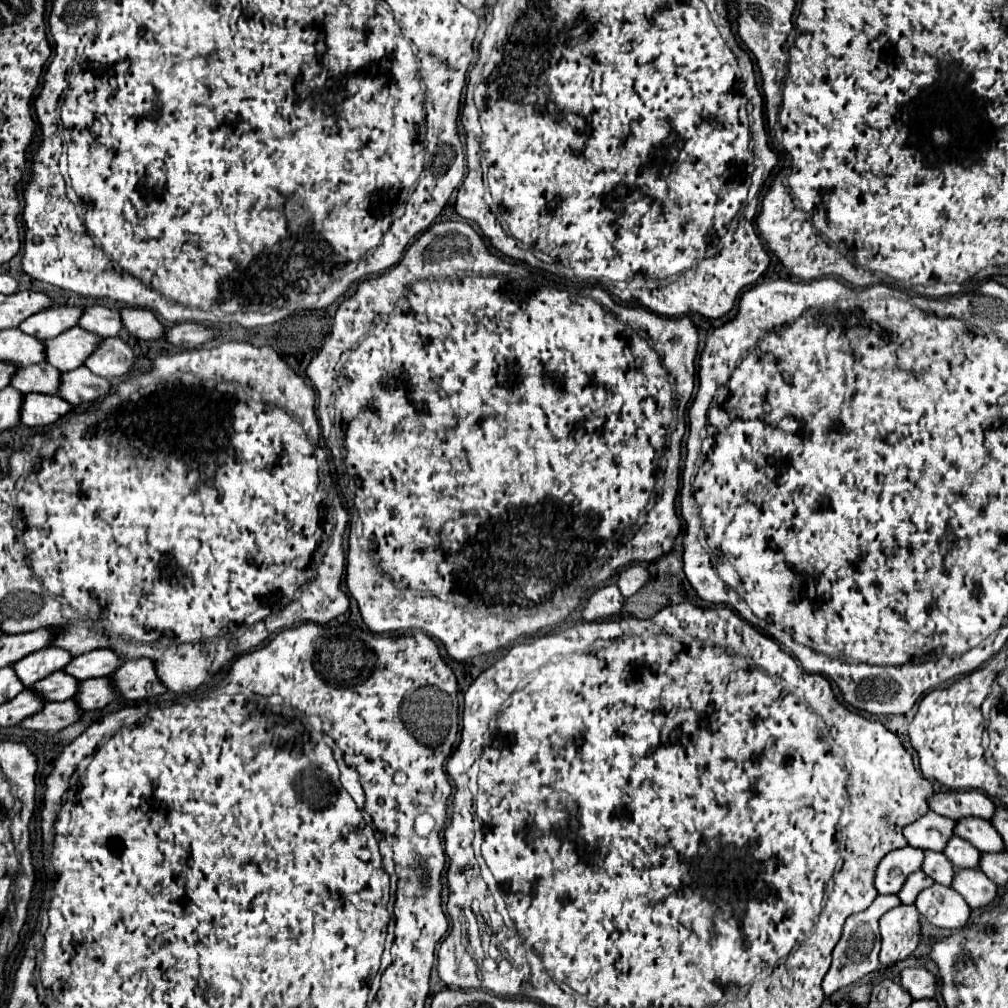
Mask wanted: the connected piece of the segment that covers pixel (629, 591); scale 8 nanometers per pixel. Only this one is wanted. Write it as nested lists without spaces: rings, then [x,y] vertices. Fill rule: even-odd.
[[[630,566],[630,568],[622,570],[622,574],[618,578],[618,588],[628,598],[628,596],[636,594],[648,582],[650,582],[650,572],[646,568],[642,568],[642,566]]]

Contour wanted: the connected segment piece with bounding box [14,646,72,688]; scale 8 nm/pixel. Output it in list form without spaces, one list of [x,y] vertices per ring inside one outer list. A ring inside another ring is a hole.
[[[48,646],[18,660],[14,664],[14,670],[22,680],[22,684],[30,688],[34,686],[34,682],[38,682],[38,678],[46,678],[46,674],[64,670],[70,664],[70,660],[72,660],[72,654],[66,654],[66,650],[58,646]]]

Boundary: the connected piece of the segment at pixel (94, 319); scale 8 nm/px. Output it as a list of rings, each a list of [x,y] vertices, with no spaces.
[[[90,306],[82,314],[78,326],[84,328],[84,330],[90,330],[90,332],[96,332],[104,338],[118,336],[122,332],[120,310],[112,310],[112,308],[106,308],[106,306]]]

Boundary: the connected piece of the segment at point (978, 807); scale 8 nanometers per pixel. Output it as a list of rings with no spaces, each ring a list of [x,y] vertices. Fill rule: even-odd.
[[[966,790],[966,792],[936,792],[930,800],[930,810],[946,818],[982,818],[990,820],[994,816],[996,804],[982,792]]]

